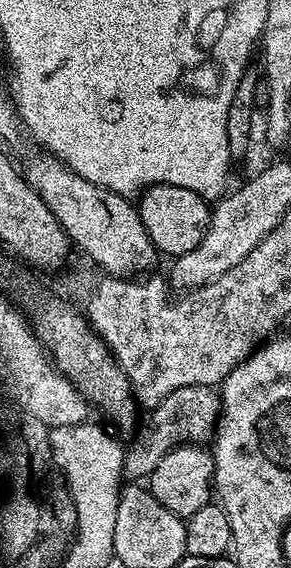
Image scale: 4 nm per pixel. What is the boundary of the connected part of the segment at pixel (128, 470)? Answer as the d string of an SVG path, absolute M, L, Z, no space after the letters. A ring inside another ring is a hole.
M189 385L174 389L150 411L149 425L136 433L136 440L128 443L123 456L122 477L129 482L139 482L150 477L161 457L178 445L203 444L210 441L218 427L222 413L222 397L212 386Z

